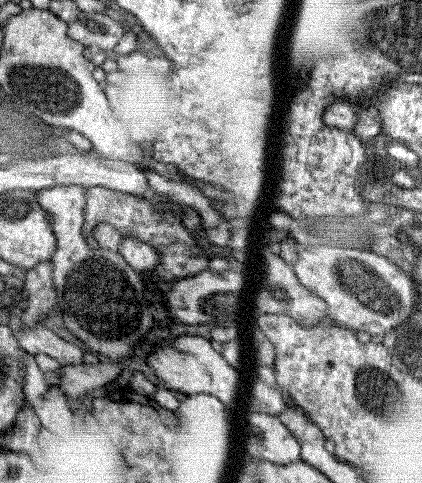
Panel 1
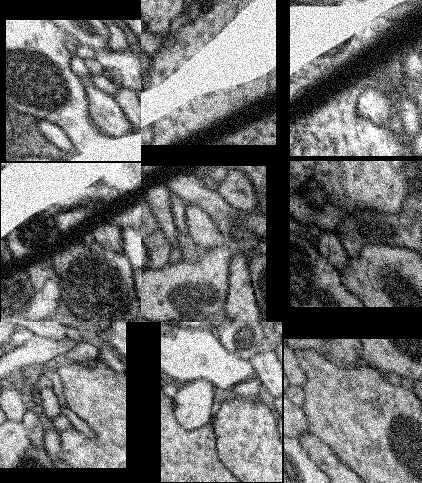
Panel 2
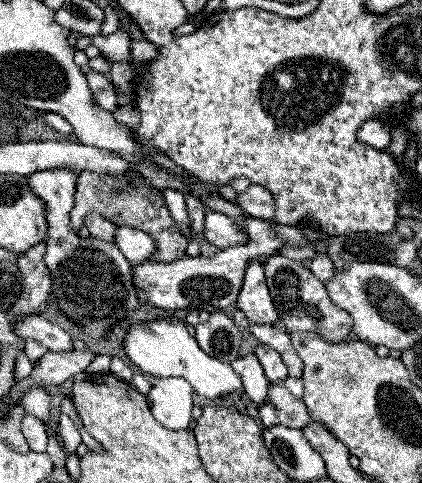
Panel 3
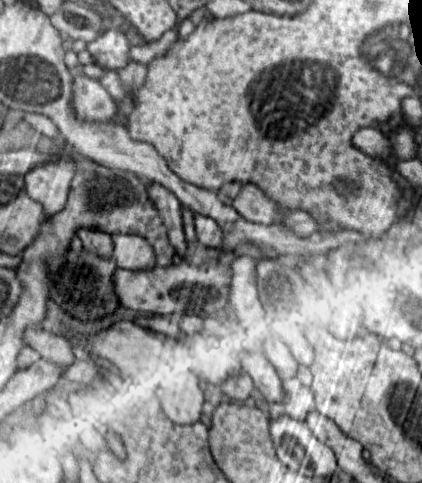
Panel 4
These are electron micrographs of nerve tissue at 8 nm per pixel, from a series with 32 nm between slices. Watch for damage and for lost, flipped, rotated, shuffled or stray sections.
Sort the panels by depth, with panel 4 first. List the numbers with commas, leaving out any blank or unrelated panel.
4, 2, 3, 1

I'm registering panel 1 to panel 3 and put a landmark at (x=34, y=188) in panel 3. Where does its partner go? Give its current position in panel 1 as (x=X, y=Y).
(x=47, y=202)

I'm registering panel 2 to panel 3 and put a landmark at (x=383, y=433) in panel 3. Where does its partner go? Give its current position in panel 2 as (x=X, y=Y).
(x=397, y=467)

